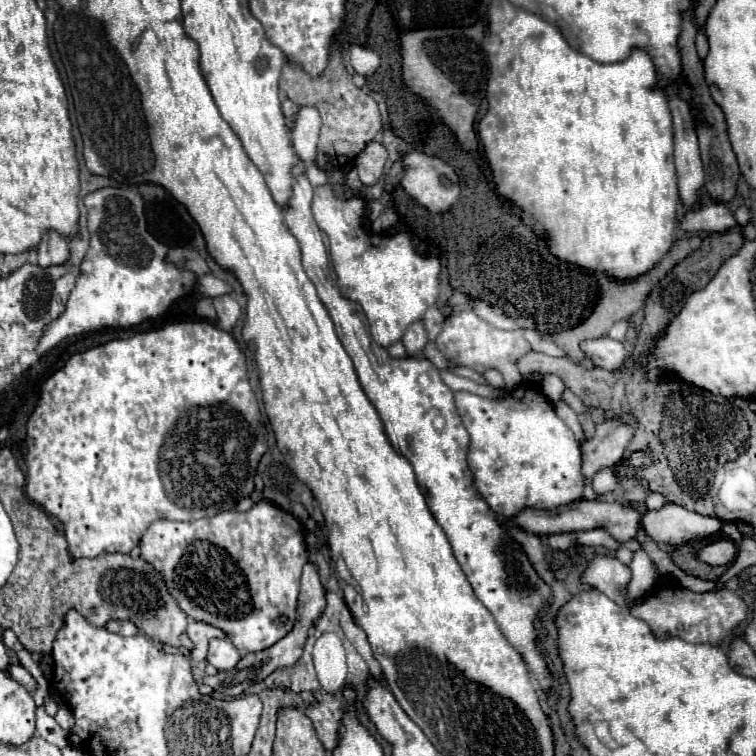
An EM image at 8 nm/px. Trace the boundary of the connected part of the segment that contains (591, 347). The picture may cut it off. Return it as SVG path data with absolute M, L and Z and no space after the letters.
M596 338L590 342L582 342L582 350L586 350L586 356L588 360L594 362L594 366L612 372L620 370L628 360L628 352L624 344L612 338Z

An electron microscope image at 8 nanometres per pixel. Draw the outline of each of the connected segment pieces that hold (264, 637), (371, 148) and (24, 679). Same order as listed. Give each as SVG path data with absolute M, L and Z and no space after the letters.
M260 500L248 512L226 510L214 518L192 522L156 520L142 536L140 550L142 558L162 574L166 588L178 602L180 610L196 622L220 628L238 650L258 652L270 648L292 630L300 576L306 562L304 528L292 514L284 512L276 504Z
M368 142L366 148L362 150L362 154L358 154L356 168L358 168L360 182L364 186L374 186L380 180L386 158L388 158L388 152L380 142Z
M14 664L14 666L10 666L10 674L12 674L12 678L16 680L16 682L20 682L28 692L32 692L34 688L36 688L36 682L34 682L34 678L20 666L20 664Z

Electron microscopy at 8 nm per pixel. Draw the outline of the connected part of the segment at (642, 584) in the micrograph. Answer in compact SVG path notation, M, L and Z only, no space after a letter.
M642 550L634 552L630 570L632 570L632 580L628 584L628 598L632 604L636 604L636 602L642 602L644 596L652 590L658 570L656 570L656 564L652 562L652 558Z

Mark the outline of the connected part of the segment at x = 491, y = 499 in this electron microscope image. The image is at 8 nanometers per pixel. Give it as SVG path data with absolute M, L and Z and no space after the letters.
M522 384L516 392L500 400L488 400L470 392L456 392L456 408L470 434L468 468L474 474L474 484L500 520L510 520L524 508L552 510L582 498L584 482L580 474L580 444L564 420L558 418L538 384Z

